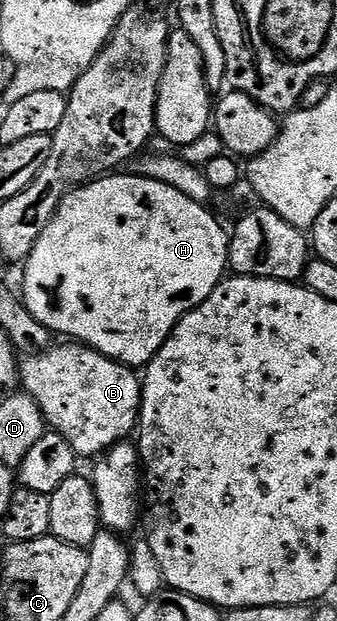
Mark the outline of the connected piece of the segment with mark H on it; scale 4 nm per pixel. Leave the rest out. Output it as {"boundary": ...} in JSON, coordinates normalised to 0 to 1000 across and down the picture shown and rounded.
{"boundary":[[[326,279],[303,287],[273,290],[237,301],[217,303],[205,312],[187,317],[175,337],[151,349],[139,369],[116,375],[116,388],[104,388],[104,401],[92,401],[83,417],[68,425],[74,451],[56,461],[56,473],[74,483],[80,498],[104,517],[148,533],[148,536],[181,538],[231,552],[249,552],[273,559],[297,572],[338,578],[347,585],[368,585],[377,591],[398,594],[427,593],[472,568],[472,562],[496,549],[496,543],[519,530],[519,523],[567,498],[579,498],[650,461],[659,449],[671,448],[680,430],[680,380],[682,374],[629,346],[611,329],[591,324],[567,324],[546,311],[531,311],[507,298],[484,298],[484,291],[448,291],[421,282],[392,279]]]}

